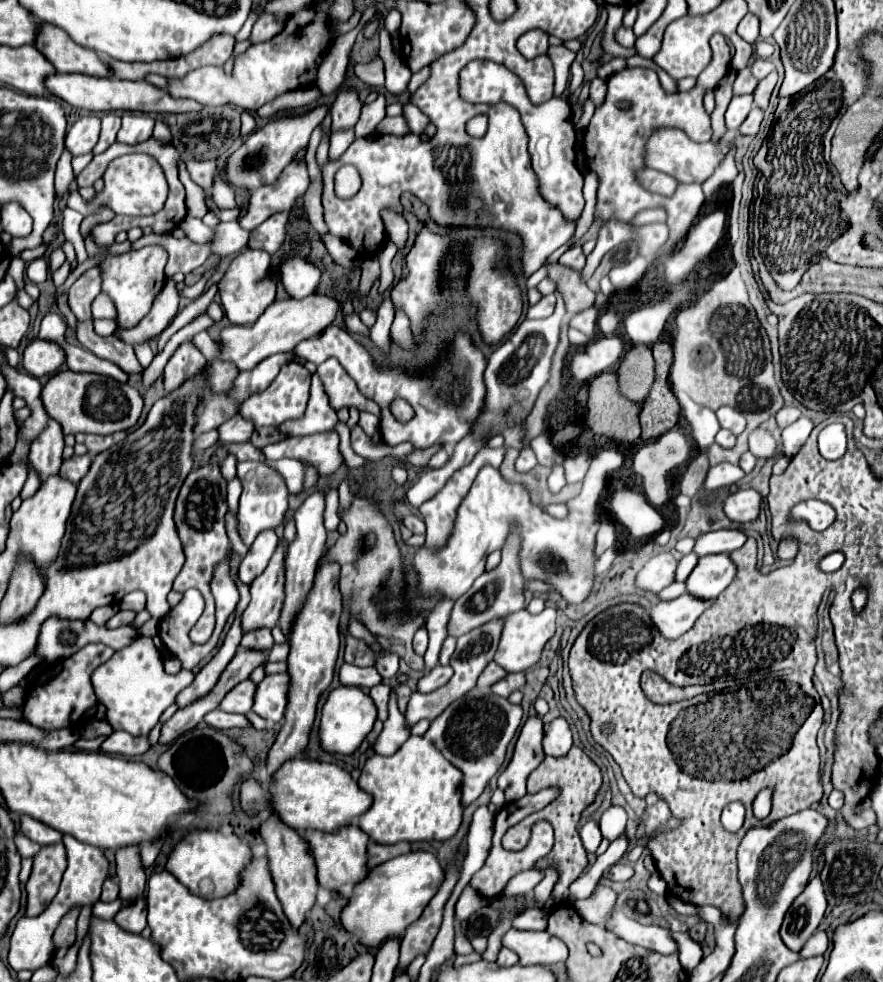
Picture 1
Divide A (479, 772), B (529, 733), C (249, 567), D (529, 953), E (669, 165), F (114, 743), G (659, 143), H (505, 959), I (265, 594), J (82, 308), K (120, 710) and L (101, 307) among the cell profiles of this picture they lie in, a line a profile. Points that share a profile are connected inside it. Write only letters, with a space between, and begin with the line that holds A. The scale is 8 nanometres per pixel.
A
B
C
D
E G
F
H
I
J
K
L

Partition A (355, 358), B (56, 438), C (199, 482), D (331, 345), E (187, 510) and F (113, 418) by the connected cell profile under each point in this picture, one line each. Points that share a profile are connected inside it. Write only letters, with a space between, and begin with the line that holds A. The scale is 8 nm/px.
A D
B
C E
F

